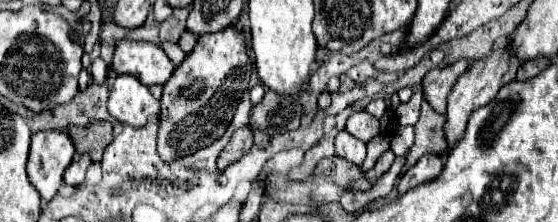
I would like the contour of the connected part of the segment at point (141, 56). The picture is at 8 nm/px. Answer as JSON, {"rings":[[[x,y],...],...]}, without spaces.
{"rings":[[[119,41],[115,45],[115,51],[113,51],[113,71],[115,73],[127,73],[127,75],[133,75],[137,77],[141,83],[145,83],[147,87],[159,83],[159,85],[165,85],[167,79],[171,77],[173,73],[173,63],[169,61],[169,57],[165,55],[165,51],[161,47],[157,47],[155,43],[149,43],[149,41]]]}

